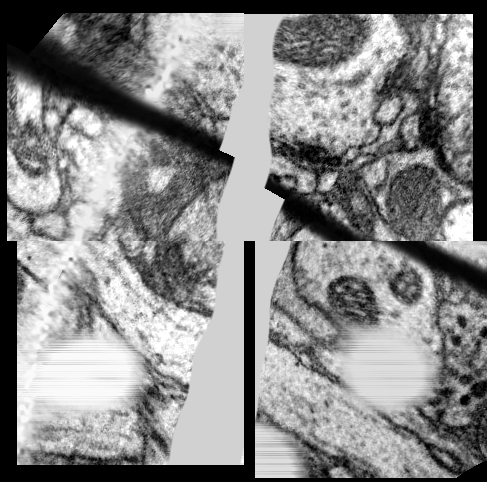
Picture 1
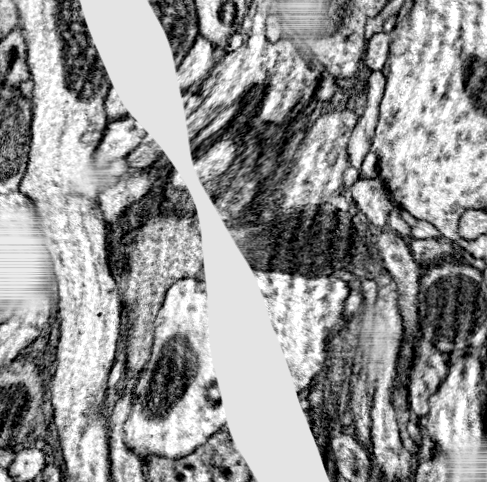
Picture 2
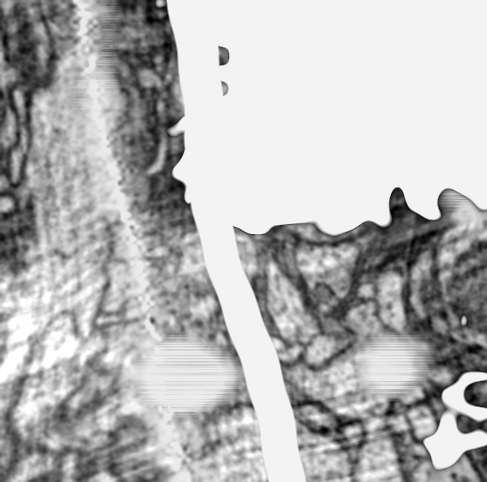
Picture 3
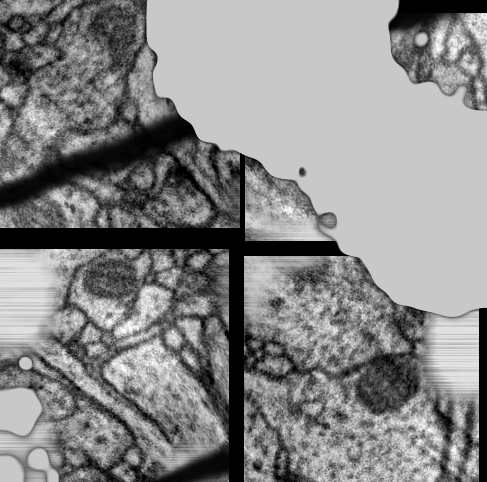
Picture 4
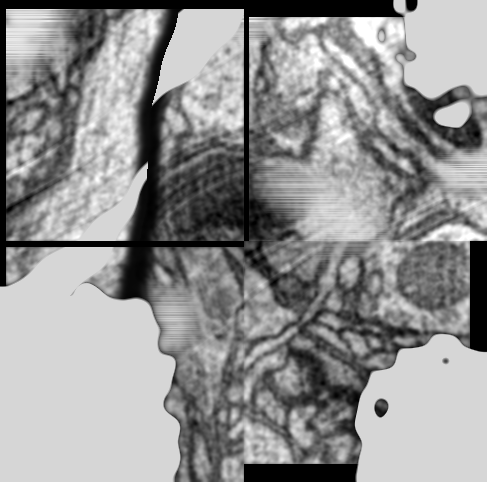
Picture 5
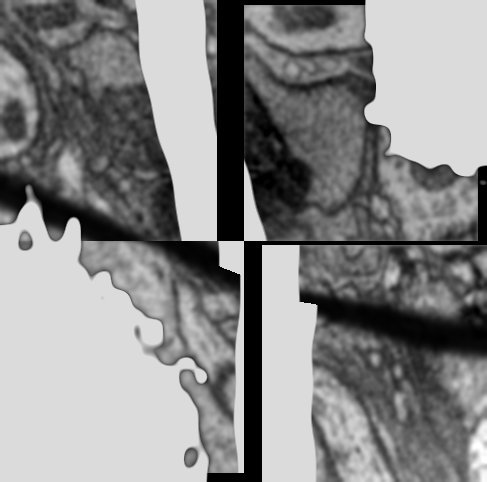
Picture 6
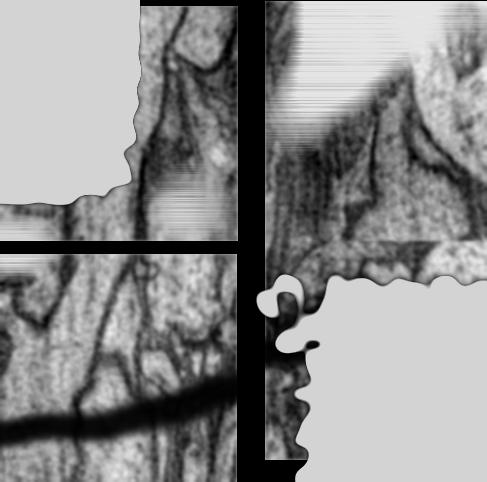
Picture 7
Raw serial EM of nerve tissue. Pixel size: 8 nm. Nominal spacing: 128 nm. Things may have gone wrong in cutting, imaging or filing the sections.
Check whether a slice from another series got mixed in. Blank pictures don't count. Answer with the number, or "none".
4

